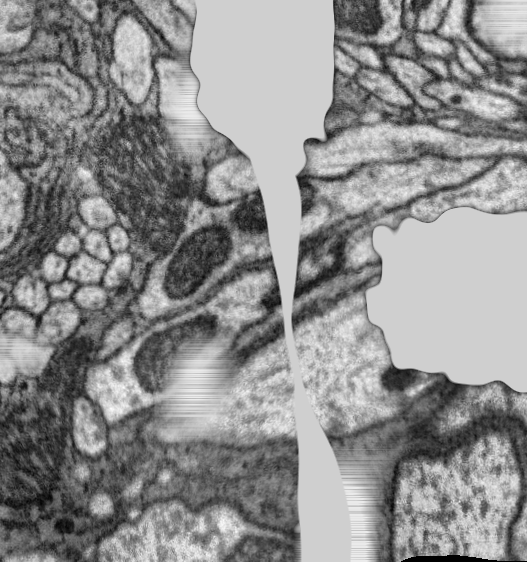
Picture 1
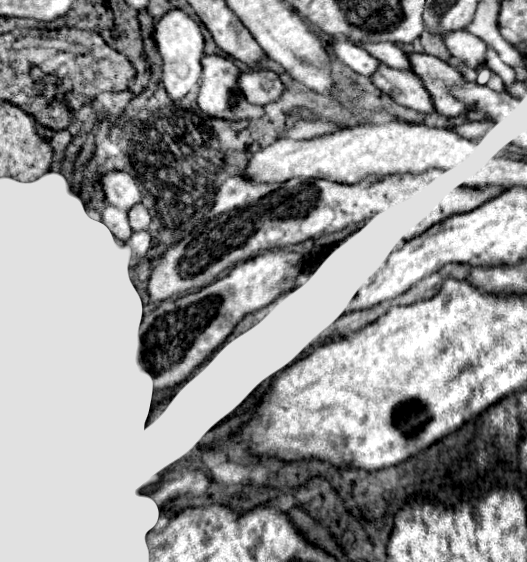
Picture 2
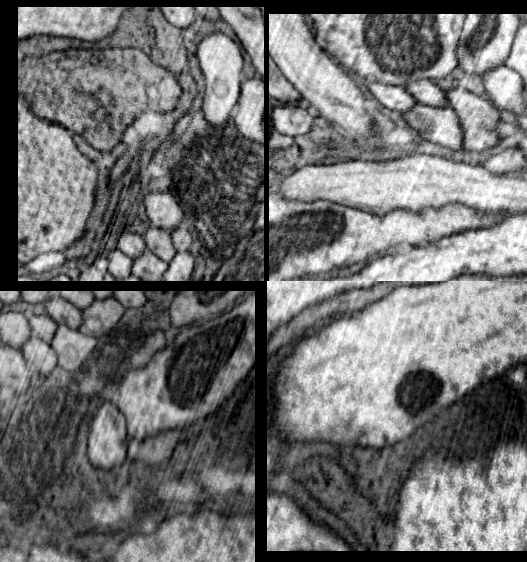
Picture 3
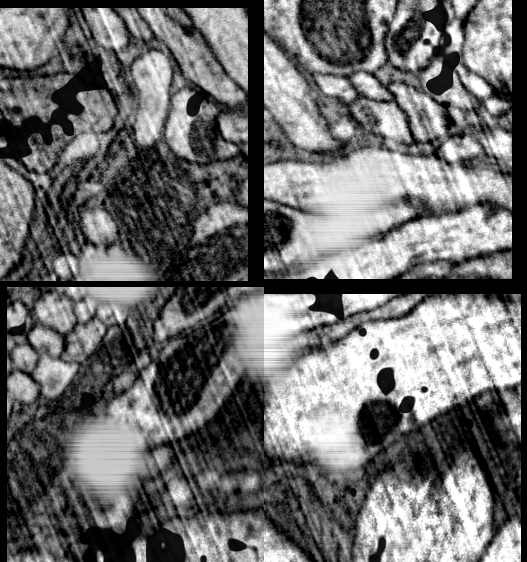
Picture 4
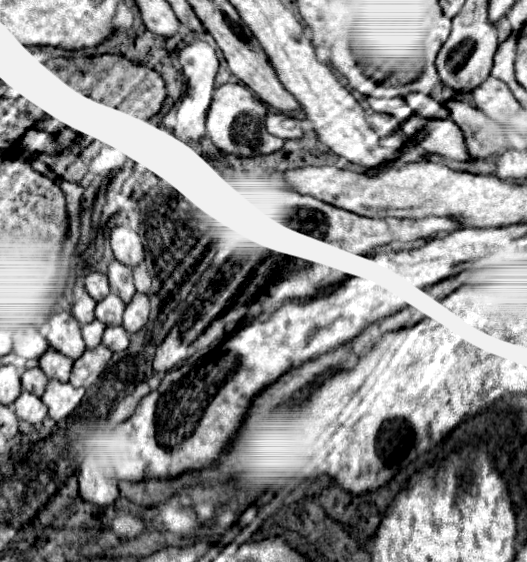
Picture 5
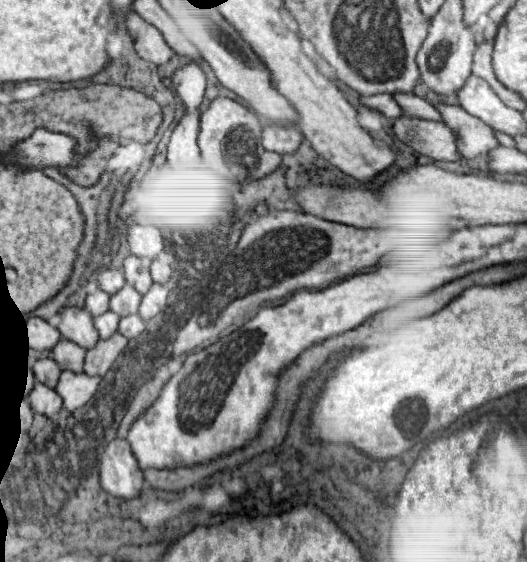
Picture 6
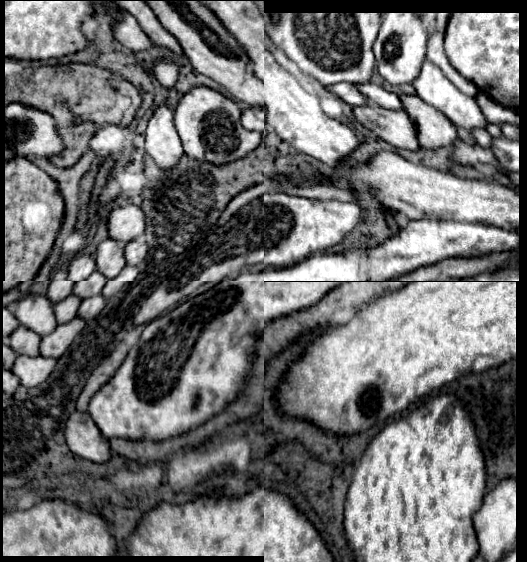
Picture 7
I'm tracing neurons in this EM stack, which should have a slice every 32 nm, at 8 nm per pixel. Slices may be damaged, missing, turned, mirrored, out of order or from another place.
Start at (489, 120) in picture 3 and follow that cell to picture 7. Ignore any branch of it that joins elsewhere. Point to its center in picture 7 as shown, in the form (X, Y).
(434, 129)

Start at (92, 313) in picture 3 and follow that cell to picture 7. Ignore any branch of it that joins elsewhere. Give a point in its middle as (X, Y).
(57, 344)

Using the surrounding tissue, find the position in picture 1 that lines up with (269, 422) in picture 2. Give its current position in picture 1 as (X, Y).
(240, 403)

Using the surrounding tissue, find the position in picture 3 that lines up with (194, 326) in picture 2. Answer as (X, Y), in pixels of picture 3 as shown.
(216, 355)

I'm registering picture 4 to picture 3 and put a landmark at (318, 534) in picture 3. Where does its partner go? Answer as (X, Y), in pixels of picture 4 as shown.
(287, 561)

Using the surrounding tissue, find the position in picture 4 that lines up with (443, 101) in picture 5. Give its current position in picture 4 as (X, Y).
(391, 84)

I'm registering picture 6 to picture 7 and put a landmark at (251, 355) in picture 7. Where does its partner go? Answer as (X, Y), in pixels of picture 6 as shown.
(282, 390)

